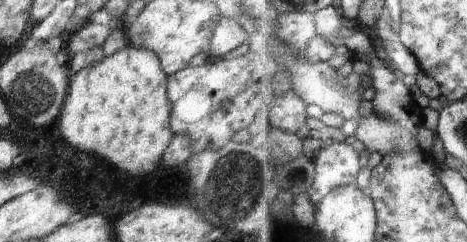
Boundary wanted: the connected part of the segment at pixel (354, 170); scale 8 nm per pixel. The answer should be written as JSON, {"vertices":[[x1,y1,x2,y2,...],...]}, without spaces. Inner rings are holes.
{"vertices":[[336,142,325,146,318,158,318,178,312,188,312,200,319,205,325,197,331,195,344,184,356,184,362,172,360,154,348,142]]}

